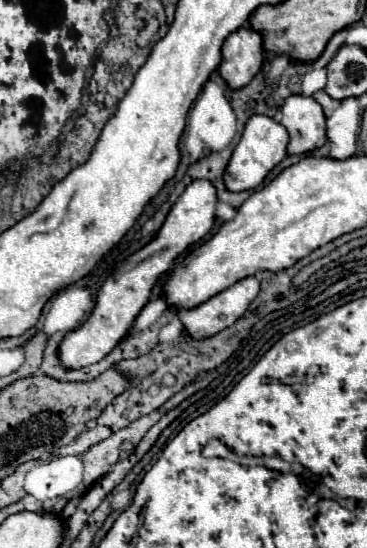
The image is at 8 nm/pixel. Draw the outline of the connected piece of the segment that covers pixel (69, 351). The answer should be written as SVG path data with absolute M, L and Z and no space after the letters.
M194 180L190 186L186 186L176 204L170 208L156 236L138 252L128 256L120 264L120 268L114 268L112 274L106 278L106 282L100 286L94 310L90 312L88 320L78 330L66 334L66 338L60 344L60 360L64 368L82 368L94 364L102 360L114 346L118 346L122 338L126 338L136 316L146 306L156 282L172 268L174 260L184 250L202 240L212 228L216 202L218 202L216 190L208 180Z

